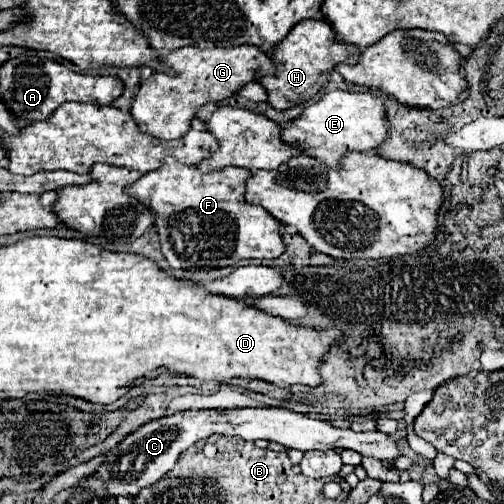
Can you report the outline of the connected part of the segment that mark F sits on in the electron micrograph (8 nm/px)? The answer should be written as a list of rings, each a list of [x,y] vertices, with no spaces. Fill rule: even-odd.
[[[170,158],[160,168],[142,174],[138,182],[126,186],[126,192],[156,216],[154,228],[170,268],[200,272],[234,266],[244,258],[270,260],[284,252],[278,232],[282,224],[262,206],[250,206],[244,200],[244,182],[248,176],[250,170],[232,166],[202,174],[196,166],[186,166]]]

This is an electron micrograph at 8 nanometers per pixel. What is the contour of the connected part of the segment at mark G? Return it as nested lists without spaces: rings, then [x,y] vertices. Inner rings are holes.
[[[186,46],[160,58],[160,64],[172,68],[174,74],[154,72],[138,88],[132,102],[132,118],[138,130],[164,140],[174,140],[190,130],[190,120],[198,108],[206,102],[226,100],[236,94],[244,84],[258,82],[262,76],[274,72],[274,64],[258,46],[236,46],[236,48],[198,48]]]

